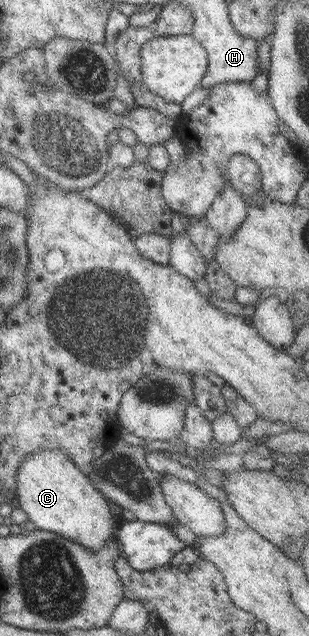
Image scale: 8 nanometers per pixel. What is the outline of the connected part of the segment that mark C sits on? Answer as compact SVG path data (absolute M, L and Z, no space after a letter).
M42 450L24 456L17 469L16 488L16 499L21 509L37 529L62 534L91 550L99 550L107 541L115 538L117 522L113 519L114 514L111 514L108 501L64 450Z

